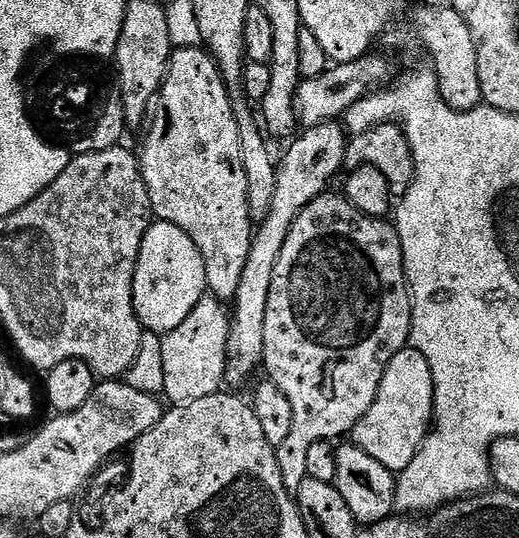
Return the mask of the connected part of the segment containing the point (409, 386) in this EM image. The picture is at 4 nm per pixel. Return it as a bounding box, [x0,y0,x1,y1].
[353,344,434,472]

